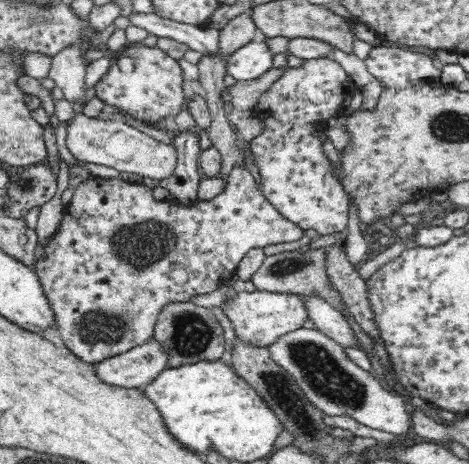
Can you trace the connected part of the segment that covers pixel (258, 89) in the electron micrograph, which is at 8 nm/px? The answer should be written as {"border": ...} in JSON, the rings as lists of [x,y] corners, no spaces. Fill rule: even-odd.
{"border":[[[271,67],[259,75],[257,79],[238,81],[236,85],[228,88],[231,94],[231,104],[236,109],[252,111],[259,104],[261,95],[266,93],[283,75],[285,67]]]}

